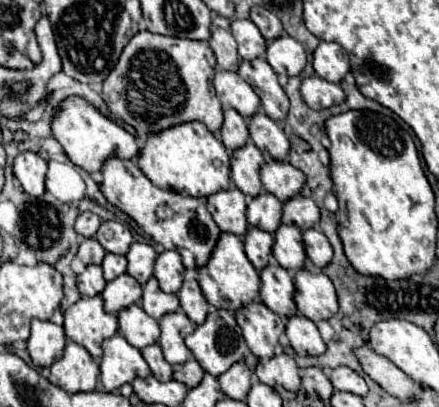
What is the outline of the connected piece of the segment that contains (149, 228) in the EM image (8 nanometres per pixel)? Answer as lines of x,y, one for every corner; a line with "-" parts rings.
110,156
104,160
100,172
100,192
112,206
134,218
136,224
166,250
188,248
194,254
196,262
206,262
210,250
214,248
214,238
218,238
220,234
220,228
216,226
212,214
206,210
204,200
158,188
142,174
142,170
138,170
138,164
134,160

